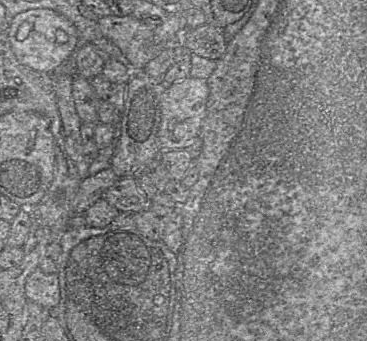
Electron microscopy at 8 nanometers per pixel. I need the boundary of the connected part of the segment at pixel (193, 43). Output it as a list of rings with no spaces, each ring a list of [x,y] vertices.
[[[205,23],[195,29],[186,29],[184,45],[194,54],[218,61],[227,47],[224,28]]]

